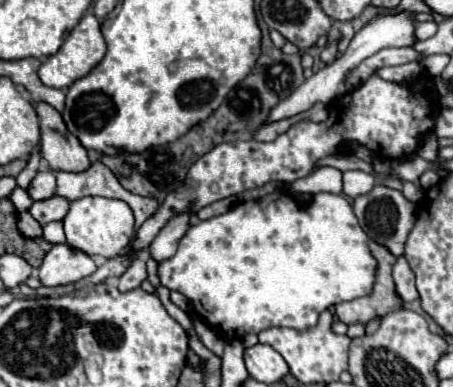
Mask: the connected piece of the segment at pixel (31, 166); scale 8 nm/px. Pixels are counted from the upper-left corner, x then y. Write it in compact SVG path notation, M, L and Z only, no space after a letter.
M32 152L32 156L30 156L30 160L28 160L28 166L18 174L18 178L16 178L16 182L18 182L18 186L20 188L28 188L28 184L32 182L32 178L36 176L36 168L38 168L38 160L40 160L40 154L38 152Z

